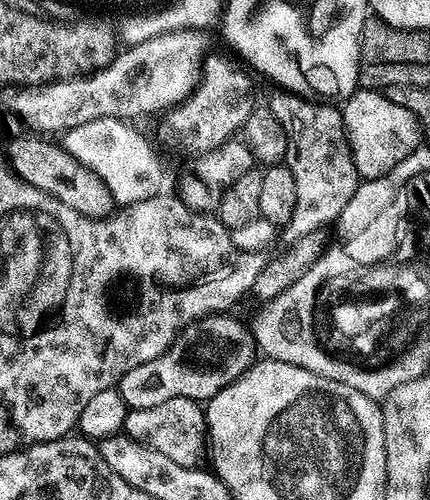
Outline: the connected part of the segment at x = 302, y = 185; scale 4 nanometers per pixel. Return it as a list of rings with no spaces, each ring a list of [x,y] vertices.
[[[285,89],[274,90],[272,96],[266,99],[266,106],[274,113],[274,117],[278,117],[278,121],[282,121],[282,129],[286,129],[286,137],[288,138],[288,158],[286,160],[286,166],[290,169],[290,173],[294,173],[294,186],[298,192],[298,201],[294,205],[294,217],[290,217],[290,221],[282,229],[282,235],[285,240],[291,241],[298,237],[306,237],[306,233],[314,233],[315,231],[321,231],[327,228],[327,223],[332,223],[344,210],[348,207],[348,202],[356,195],[356,190],[362,186],[362,180],[358,169],[354,165],[354,157],[352,156],[352,150],[348,144],[348,134],[344,128],[344,112],[339,106],[333,105],[328,101],[313,101],[311,98],[302,95],[293,95],[292,92]]]

